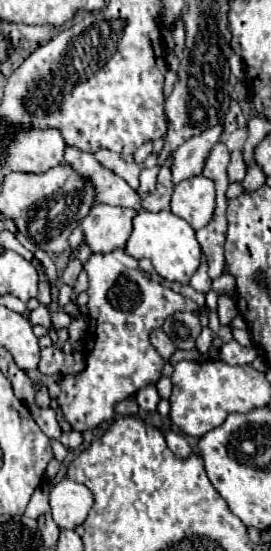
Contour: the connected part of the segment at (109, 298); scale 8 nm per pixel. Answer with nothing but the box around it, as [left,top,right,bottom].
[59,248,199,432]

